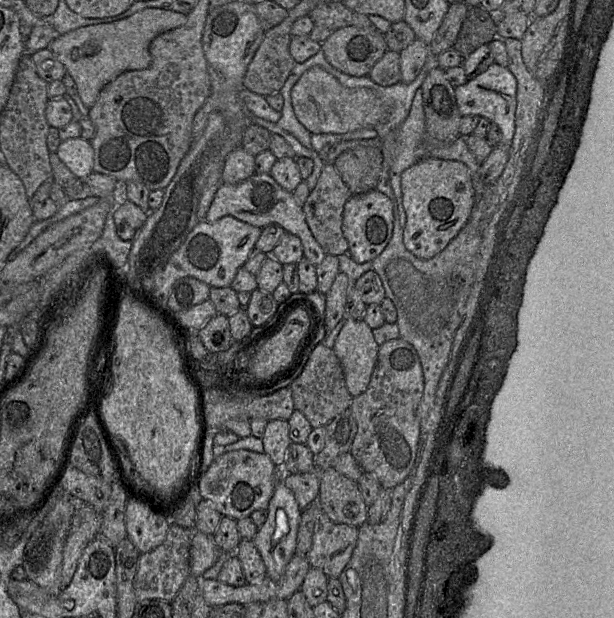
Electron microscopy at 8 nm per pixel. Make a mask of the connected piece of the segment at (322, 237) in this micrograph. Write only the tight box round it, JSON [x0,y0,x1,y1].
[303,164,352,256]

